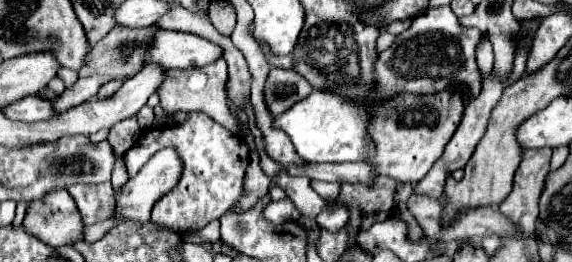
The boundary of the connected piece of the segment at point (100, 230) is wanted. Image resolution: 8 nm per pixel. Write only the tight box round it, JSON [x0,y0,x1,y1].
[84,219,116,243]

